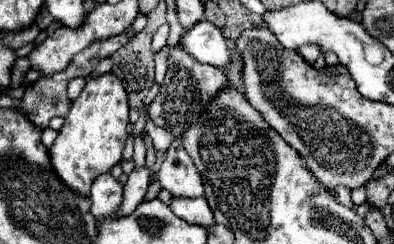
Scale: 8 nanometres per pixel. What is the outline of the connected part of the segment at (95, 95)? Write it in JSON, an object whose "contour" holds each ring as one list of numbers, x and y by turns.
{"contour":[[112,72,88,78,82,94,70,104,64,126,50,148,50,160,60,180,72,190,88,196,100,172,110,172,110,168,122,160,128,128,128,98,122,80]]}

